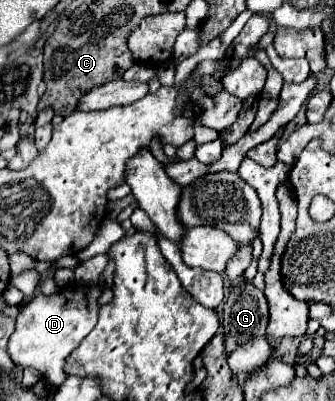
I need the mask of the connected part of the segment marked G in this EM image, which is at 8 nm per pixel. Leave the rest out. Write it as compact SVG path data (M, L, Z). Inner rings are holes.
M238 277L238 281L234 281L230 287L230 295L222 309L226 355L230 355L238 345L244 345L258 337L266 337L268 321L270 309L266 303L266 295L252 283Z

